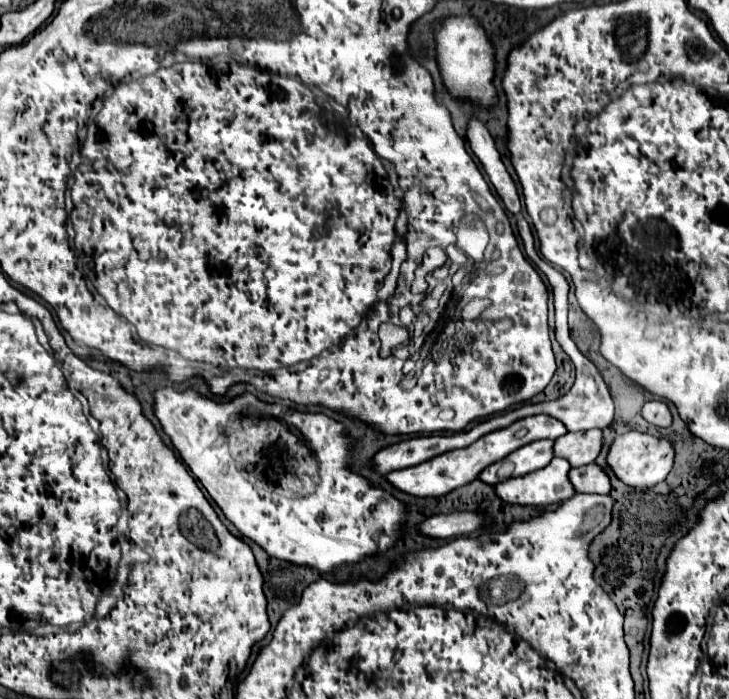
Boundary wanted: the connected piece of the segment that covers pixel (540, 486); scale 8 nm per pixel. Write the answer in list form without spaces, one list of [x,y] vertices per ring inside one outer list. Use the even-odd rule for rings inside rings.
[[[555,457],[551,465],[527,473],[523,477],[513,477],[501,481],[495,489],[497,495],[507,503],[519,505],[553,505],[563,503],[575,495],[575,487],[569,481],[571,463],[563,457]]]

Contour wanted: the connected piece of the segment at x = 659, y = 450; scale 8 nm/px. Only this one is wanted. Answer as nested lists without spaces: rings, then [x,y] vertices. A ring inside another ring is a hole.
[[[633,429],[629,433],[615,437],[615,441],[609,449],[609,455],[607,455],[607,463],[625,485],[647,489],[647,487],[653,487],[653,485],[665,481],[665,477],[669,475],[669,471],[673,469],[673,463],[675,463],[675,447],[665,437],[655,437],[655,435]]]

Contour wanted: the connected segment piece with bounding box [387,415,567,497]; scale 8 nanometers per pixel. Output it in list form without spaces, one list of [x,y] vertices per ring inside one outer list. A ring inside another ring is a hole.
[[[547,415],[525,417],[525,419],[511,423],[509,427],[503,427],[503,429],[497,429],[497,431],[483,435],[481,439],[477,439],[469,447],[447,451],[447,453],[433,457],[421,465],[393,471],[387,475],[387,481],[393,483],[393,487],[397,487],[409,495],[415,495],[415,497],[439,497],[439,495],[445,495],[445,493],[457,489],[457,487],[471,483],[485,467],[501,461],[503,457],[507,457],[515,449],[519,449],[531,441],[537,441],[537,439],[557,439],[563,433],[567,433],[567,427],[563,423],[559,423],[555,417],[547,417]]]

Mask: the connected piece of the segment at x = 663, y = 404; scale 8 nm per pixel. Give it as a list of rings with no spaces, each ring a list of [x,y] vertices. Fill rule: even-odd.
[[[653,399],[653,401],[647,401],[643,405],[643,417],[647,419],[647,423],[651,425],[657,425],[657,427],[669,427],[671,425],[671,419],[673,419],[673,413],[671,413],[671,407],[667,401],[663,399]]]

